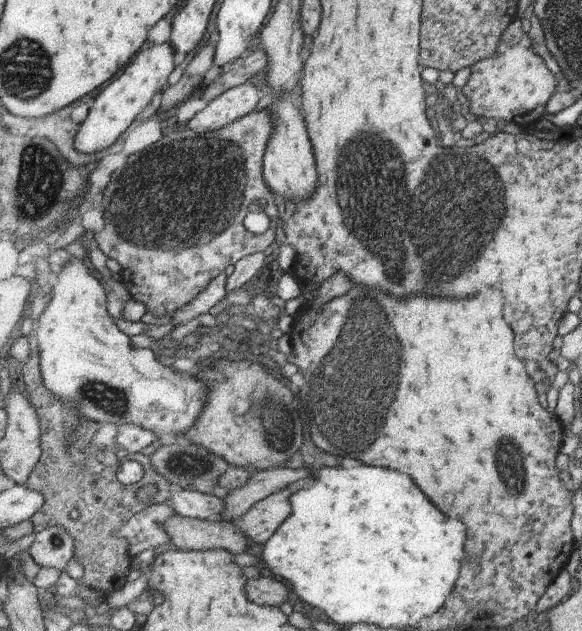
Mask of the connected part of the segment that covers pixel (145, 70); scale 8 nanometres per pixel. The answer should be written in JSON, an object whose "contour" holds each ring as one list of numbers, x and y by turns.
{"contour":[[171,41,161,46,149,47,136,56,136,60,108,88,103,88,91,101,91,110,81,124,76,138,76,148,82,152,100,152,116,144,128,128,134,127,136,118,148,108,158,92,164,92,176,70,176,48]]}

